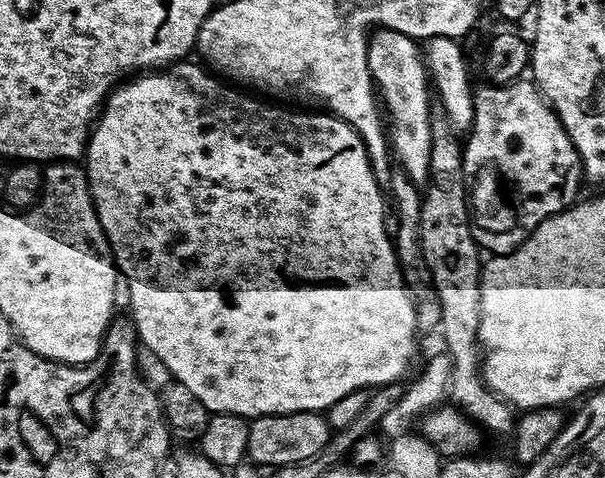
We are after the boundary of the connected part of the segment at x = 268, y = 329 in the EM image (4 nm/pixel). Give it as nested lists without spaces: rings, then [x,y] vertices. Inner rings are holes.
[[[181,61],[163,69],[153,69],[147,73],[140,73],[113,87],[109,91],[107,99],[104,100],[103,108],[88,137],[88,146],[86,148],[88,188],[92,194],[92,203],[98,213],[98,221],[106,233],[108,244],[112,246],[112,257],[116,260],[119,274],[125,275],[130,281],[130,318],[136,324],[139,342],[143,346],[149,347],[154,353],[158,353],[158,357],[162,357],[162,365],[166,365],[166,369],[170,369],[173,380],[177,384],[190,389],[190,392],[194,393],[194,396],[205,406],[209,413],[225,411],[231,415],[245,417],[285,415],[286,413],[298,413],[299,411],[324,413],[327,412],[330,405],[334,405],[334,401],[342,401],[342,397],[346,397],[346,393],[377,389],[386,386],[388,383],[400,383],[403,380],[403,375],[411,369],[412,358],[416,355],[416,337],[418,337],[416,325],[417,304],[414,300],[412,301],[413,292],[408,284],[404,282],[404,275],[400,271],[400,260],[396,258],[396,249],[393,236],[390,234],[390,227],[384,224],[384,199],[386,203],[386,195],[376,183],[376,178],[372,172],[372,162],[368,159],[368,146],[364,144],[364,138],[345,119],[340,119],[336,115],[327,113],[311,115],[308,111],[291,111],[288,108],[291,106],[288,105],[280,105],[284,107],[276,108],[272,104],[275,102],[265,101],[260,97],[252,100],[251,97],[253,98],[253,96],[251,94],[221,81],[211,70],[205,69],[199,62],[196,62],[197,64],[192,62]]]

